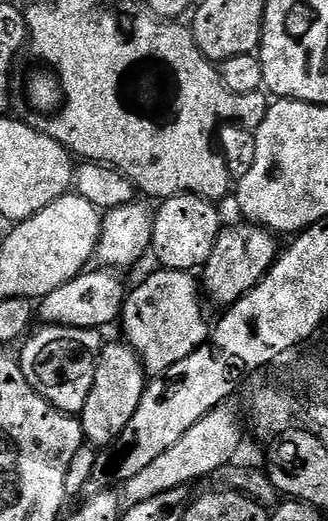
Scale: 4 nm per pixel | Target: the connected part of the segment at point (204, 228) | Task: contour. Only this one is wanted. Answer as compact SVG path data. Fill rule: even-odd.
M174 195L155 207L150 254L164 271L198 272L209 261L219 239L219 211L210 199L199 195Z

